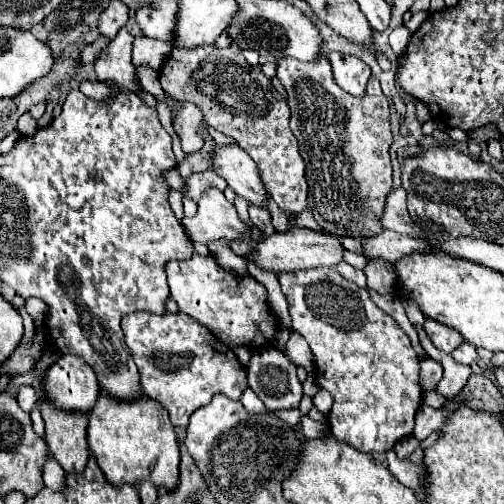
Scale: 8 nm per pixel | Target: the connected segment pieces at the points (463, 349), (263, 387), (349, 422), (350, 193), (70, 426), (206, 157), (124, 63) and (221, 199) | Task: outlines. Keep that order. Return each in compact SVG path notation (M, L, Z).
M462 343L454 353L452 357L458 361L458 363L464 363L464 365L472 365L478 361L478 353L476 353L476 347L472 347L470 343Z
M264 347L260 351L252 351L252 359L246 363L248 373L248 387L262 399L268 411L282 411L282 409L298 409L302 399L302 385L296 377L296 365L278 351L276 347Z
M336 267L282 273L278 279L290 305L292 327L308 341L314 353L316 383L334 397L328 425L336 441L348 443L364 453L384 453L392 449L402 437L412 433L414 415L422 403L422 389L418 387L420 359L412 349L408 335L388 313L376 307L368 289L360 289L356 283L340 277Z
M322 53L318 63L302 63L298 59L280 59L276 77L286 89L286 99L290 107L290 129L300 143L300 155L306 163L308 181L308 207L314 219L332 235L350 237L372 237L382 231L380 215L386 205L386 195L392 189L392 165L388 149L392 145L390 133L390 111L388 99L380 89L380 81L370 77L364 97L352 97L342 91L334 77L326 55Z
M46 401L40 403L42 417L46 423L46 443L52 457L60 463L60 467L76 475L84 471L90 451L86 441L86 427L88 419L80 413L64 413L48 405Z
M208 134L203 135L204 147L192 155L186 155L182 161L176 163L176 171L186 177L188 173L196 173L202 169L210 169L210 151L214 145L213 139Z
M120 29L116 39L112 39L108 43L108 47L104 47L94 63L98 79L100 81L112 81L112 69L128 69L128 65L132 65L130 61L132 57L132 35L126 29Z
M208 189L202 195L198 203L198 213L194 217L184 217L182 227L194 243L198 241L208 245L210 241L222 239L228 243L254 243L252 227L238 217L236 207L218 189Z

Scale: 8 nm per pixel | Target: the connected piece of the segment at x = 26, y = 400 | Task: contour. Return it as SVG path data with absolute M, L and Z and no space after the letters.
M22 385L16 399L18 399L20 407L22 407L26 413L30 413L32 409L38 407L38 405L36 405L36 403L38 403L38 393L36 393L36 389L34 389L32 385Z

